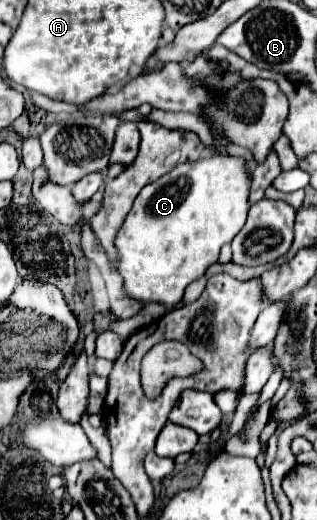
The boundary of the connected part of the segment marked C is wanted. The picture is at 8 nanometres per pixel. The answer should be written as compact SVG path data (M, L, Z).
M208 156L196 162L178 164L172 172L148 184L134 200L134 206L114 240L114 246L118 250L116 270L122 276L126 296L144 304L178 304L184 296L186 286L204 276L208 266L218 260L220 248L232 242L232 238L246 224L246 214L250 208L248 190L250 178L246 174L246 162L240 156Z

